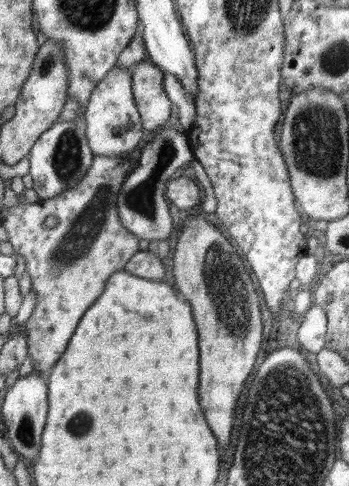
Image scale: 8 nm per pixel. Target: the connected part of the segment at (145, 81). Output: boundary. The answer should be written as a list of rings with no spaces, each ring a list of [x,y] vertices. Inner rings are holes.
[[[146,58],[132,69],[132,92],[143,130],[158,132],[170,118],[172,101],[164,91],[164,72]]]

